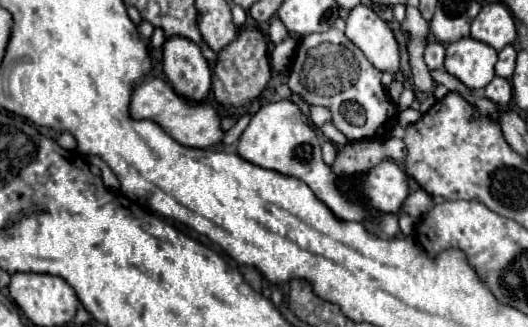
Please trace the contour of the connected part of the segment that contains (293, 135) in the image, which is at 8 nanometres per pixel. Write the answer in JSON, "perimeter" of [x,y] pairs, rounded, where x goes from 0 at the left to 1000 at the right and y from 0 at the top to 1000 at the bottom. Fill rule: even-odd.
{"perimeter":[[[528,306],[528,312],[509,312],[494,324],[487,349],[479,349],[464,404],[456,410],[449,465],[456,483],[464,483],[475,502],[525,520],[532,532],[574,550],[597,587],[597,599],[612,624],[619,624],[631,642],[631,654],[646,673],[691,679],[695,654],[706,642],[706,636],[691,636],[684,624],[665,618],[653,593],[642,587],[642,575],[634,569],[634,532],[608,483],[608,440],[604,440],[600,404],[581,379],[566,324],[555,306]]]}

